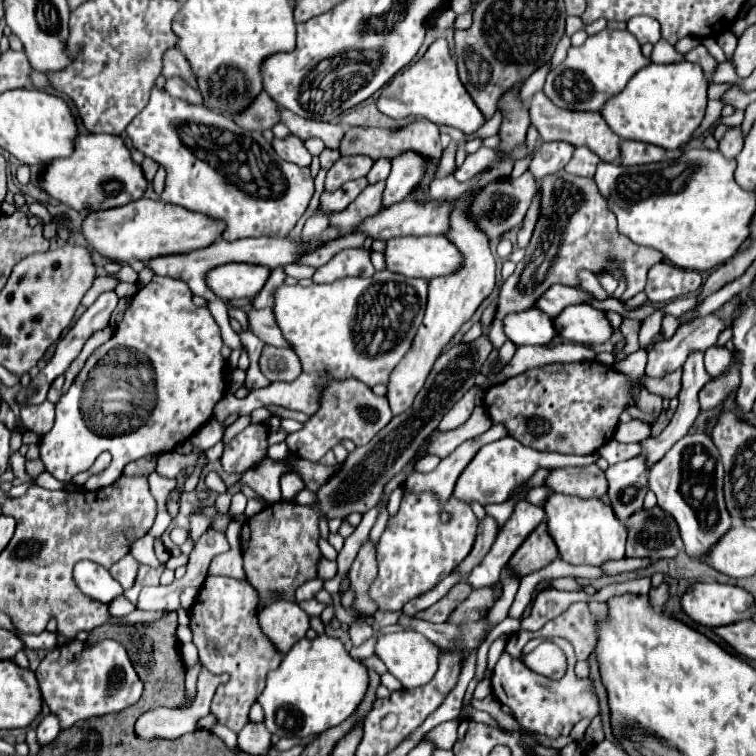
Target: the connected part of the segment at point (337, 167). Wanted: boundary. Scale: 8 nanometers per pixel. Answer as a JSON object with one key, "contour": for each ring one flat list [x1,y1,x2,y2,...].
{"contour":[[351,155,341,157,325,177,325,191,337,191,345,181,365,177,373,165,373,159,367,155]]}

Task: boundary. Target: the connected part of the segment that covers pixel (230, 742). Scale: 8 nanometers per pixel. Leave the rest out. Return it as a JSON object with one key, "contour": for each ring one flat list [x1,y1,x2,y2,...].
{"contour":[[217,725,217,727,213,727,213,731,223,739,223,743,225,743,229,749,235,749,235,747,237,747,235,733,233,733,233,731,229,731,225,725]]}

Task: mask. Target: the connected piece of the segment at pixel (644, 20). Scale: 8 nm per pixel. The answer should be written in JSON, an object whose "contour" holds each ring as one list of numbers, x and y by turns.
{"contour":[[633,17,627,21,627,31,633,33,637,37,637,41,643,45,643,43,657,43,661,39,661,33,659,33,659,23,651,17]]}

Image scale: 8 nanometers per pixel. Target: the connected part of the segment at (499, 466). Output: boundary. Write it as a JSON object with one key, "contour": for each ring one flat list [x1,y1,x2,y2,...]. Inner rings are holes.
{"contour":[[503,437,499,441,483,445,477,451,477,455,471,459,471,463,465,467,465,471,459,475,455,489,453,489,453,497,467,505,477,501,483,507,491,505,491,503,503,503,517,491,517,487,527,483,537,469,541,469,541,467,555,469,555,467,565,467,565,465,567,465,567,457,561,453,537,451,537,449,521,445,513,437]]}

